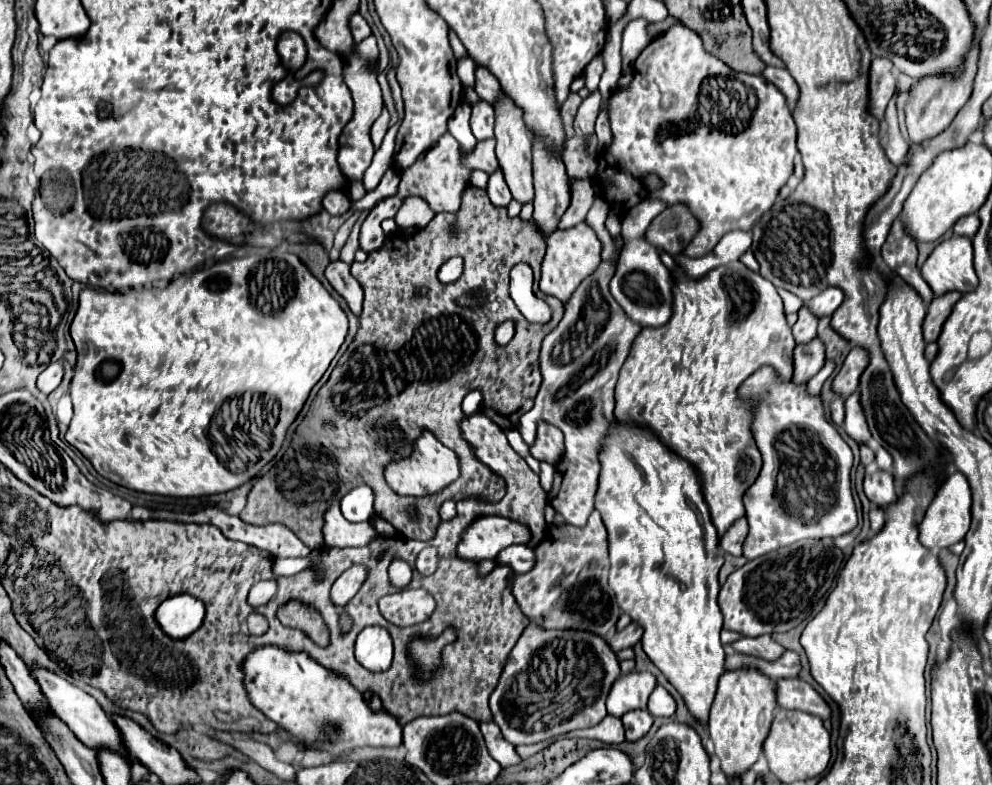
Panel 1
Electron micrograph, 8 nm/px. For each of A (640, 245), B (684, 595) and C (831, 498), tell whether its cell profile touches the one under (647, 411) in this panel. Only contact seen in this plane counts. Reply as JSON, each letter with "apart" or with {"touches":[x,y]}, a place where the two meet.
{"A":{"touches":[672,306]},"B":{"touches":[681,458]},"C":{"touches":[750,425]}}

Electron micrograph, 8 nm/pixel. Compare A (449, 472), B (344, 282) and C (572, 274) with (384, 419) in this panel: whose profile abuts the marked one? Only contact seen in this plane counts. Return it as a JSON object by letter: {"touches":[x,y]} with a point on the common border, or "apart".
{"A":{"touches":[410,454]},"B":{"touches":[361,288]},"C":{"touches":[542,260]}}

